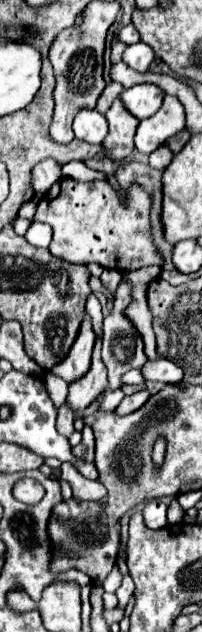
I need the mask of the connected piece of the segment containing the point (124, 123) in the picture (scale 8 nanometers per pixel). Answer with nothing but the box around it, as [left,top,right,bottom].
[102,97,140,159]

